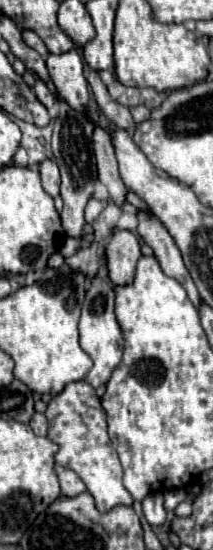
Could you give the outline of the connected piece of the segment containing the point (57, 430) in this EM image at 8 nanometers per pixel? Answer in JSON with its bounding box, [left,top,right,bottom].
[45,381,133,513]

